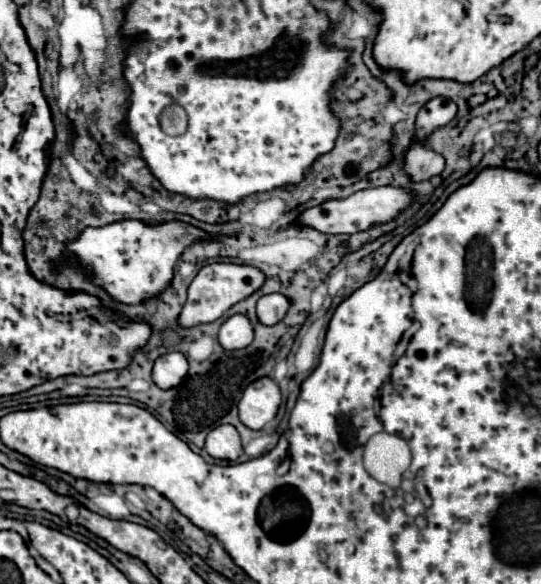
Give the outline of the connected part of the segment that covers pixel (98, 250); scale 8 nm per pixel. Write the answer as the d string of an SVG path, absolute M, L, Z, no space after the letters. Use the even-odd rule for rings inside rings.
M125 219L105 227L87 227L67 245L67 249L91 271L93 283L105 287L113 299L123 303L141 303L147 297L159 295L171 283L175 263L183 251L195 241L205 239L213 241L217 237L185 221L173 219L159 225L149 225L137 219Z

